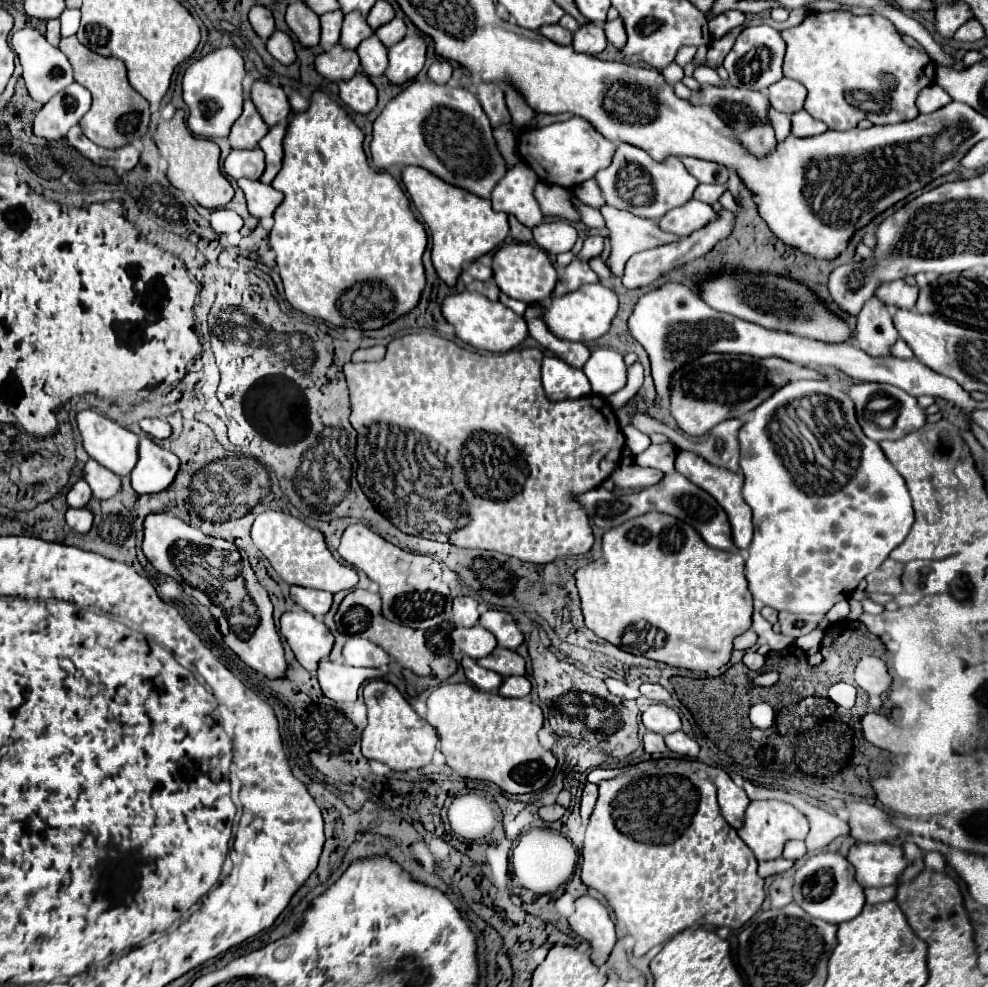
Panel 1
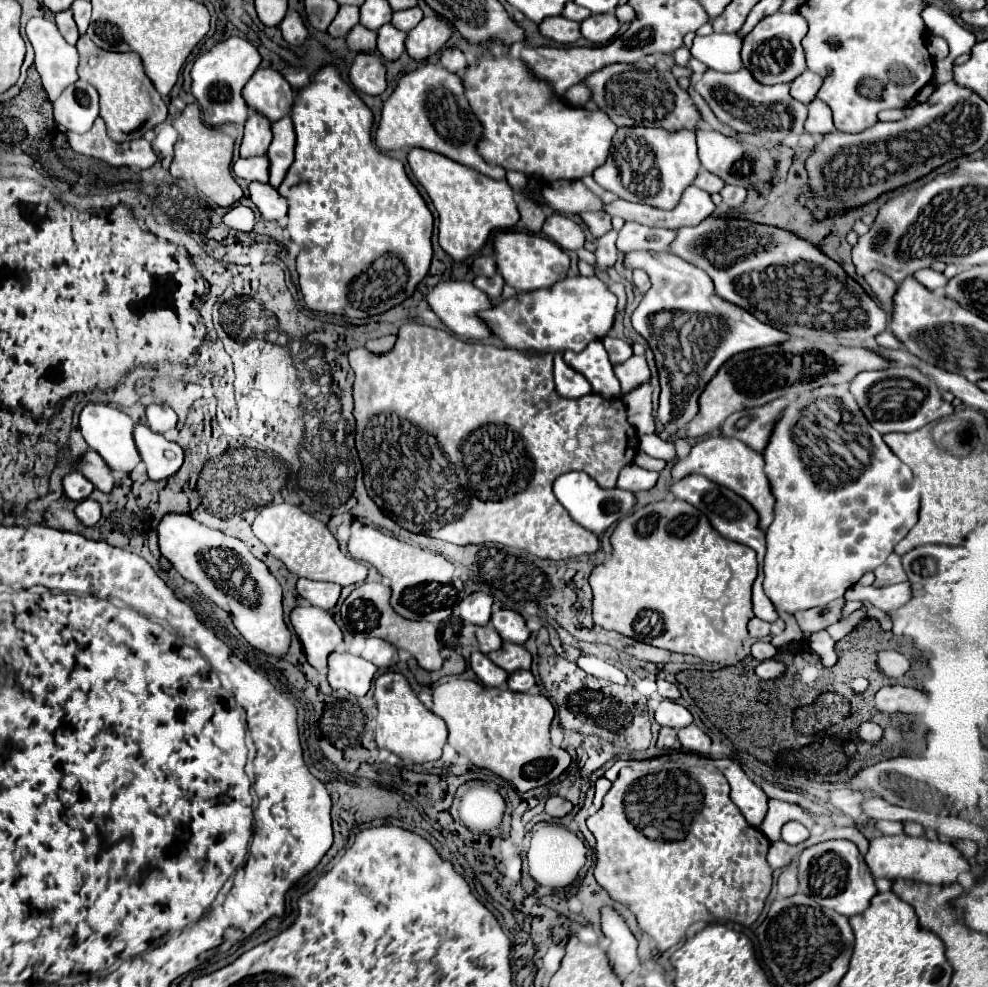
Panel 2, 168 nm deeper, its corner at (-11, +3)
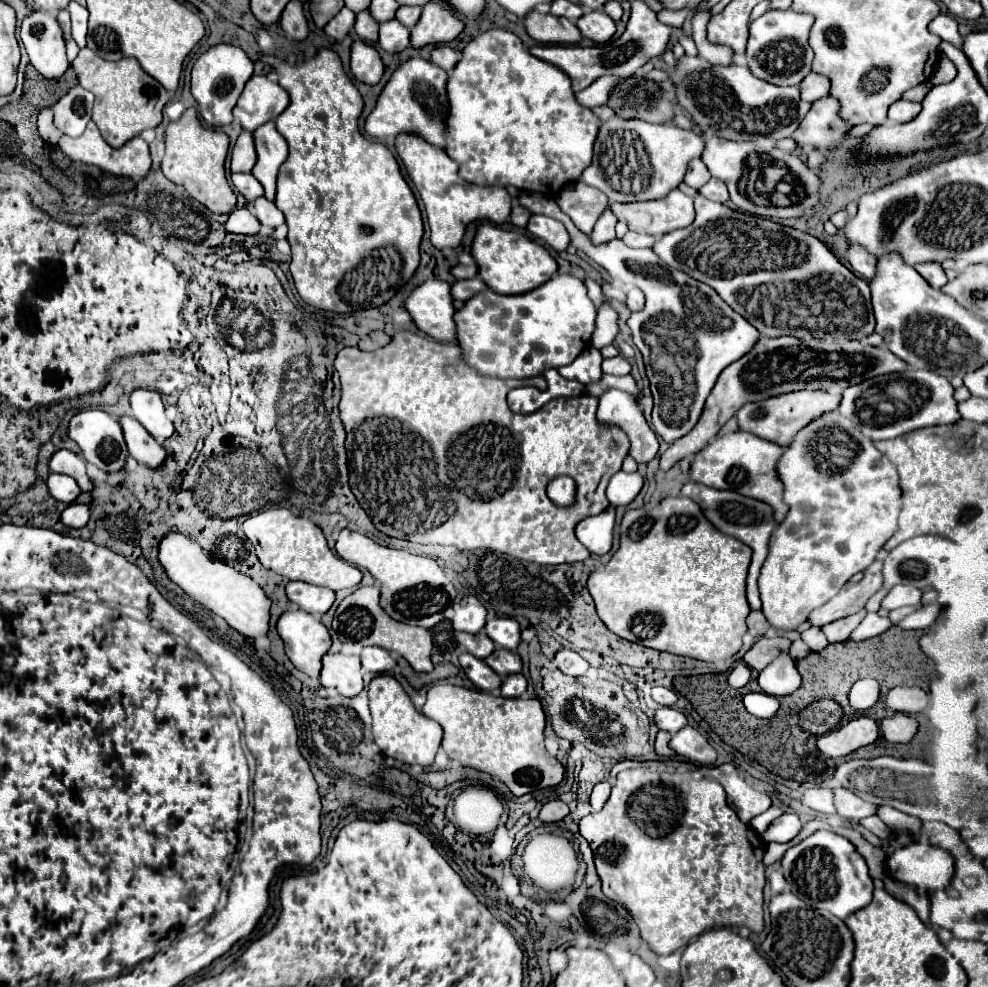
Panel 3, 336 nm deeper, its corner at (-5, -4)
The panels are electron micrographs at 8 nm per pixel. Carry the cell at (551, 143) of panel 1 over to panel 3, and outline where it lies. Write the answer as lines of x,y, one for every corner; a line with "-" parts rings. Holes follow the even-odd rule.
505,29
481,33
463,49
463,53
475,55
461,59
447,81
451,105
447,117
447,155
459,163
459,175
475,185
513,185
523,191
537,191
551,197
565,185
579,181
583,169
591,165
601,119
575,101
567,75
551,63
533,59
521,39

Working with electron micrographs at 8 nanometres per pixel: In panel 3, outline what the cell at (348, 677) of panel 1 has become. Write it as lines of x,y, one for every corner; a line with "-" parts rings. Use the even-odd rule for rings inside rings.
341,653
323,655
321,685
337,689
343,697
355,697
363,689
359,657
347,657

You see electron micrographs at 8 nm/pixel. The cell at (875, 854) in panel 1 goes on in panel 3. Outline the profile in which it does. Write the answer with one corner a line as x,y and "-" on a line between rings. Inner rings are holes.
915,841
907,847
897,849
887,857
887,869
893,879
923,887
927,891
939,891
953,879
953,857
929,845
927,841

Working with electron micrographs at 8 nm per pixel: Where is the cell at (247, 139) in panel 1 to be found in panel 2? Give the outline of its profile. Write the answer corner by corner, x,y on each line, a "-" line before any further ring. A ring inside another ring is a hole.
251,112
245,122
245,136
241,142
241,158
265,156
271,144
271,122
265,116

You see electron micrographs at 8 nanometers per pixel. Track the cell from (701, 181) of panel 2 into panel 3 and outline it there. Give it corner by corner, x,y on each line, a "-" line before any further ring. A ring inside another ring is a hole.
693,159
693,161
689,163
687,175
685,175
685,183
687,183
689,187
693,187
693,189
701,189
709,179
711,179
711,175
709,175
707,167
703,165
703,161
701,161
701,159

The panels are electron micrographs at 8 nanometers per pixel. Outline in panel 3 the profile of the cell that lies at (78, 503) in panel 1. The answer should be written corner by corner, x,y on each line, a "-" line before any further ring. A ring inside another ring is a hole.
51,473
49,479
47,479
47,485
49,485
51,497
55,497
57,501
67,503
67,505
71,505
79,497
79,493
81,493
79,485
71,477
67,477
67,475

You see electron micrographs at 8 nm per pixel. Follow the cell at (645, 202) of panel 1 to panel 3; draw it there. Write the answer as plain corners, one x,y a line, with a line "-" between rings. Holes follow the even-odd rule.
611,117
605,121
599,129
597,141
595,141
595,155
591,167
587,167
581,175
581,179
603,191
611,203
633,203
633,201
651,201
651,199
663,199
663,195
669,195
669,191
677,189
687,171
687,163
695,157
699,157
703,151
703,139
699,139
695,133
679,129
675,125
655,125
655,123
645,123
637,119
619,119

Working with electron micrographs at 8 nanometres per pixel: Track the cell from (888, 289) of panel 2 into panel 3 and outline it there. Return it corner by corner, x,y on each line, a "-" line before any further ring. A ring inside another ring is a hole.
849,247
847,249
847,261
851,263
853,271
863,277
867,283
875,277
875,263
877,259
873,255
869,255
865,249
861,247

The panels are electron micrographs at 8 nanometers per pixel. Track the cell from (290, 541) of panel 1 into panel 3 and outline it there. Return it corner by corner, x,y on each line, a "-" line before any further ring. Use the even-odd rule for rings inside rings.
271,507
257,515
251,515
243,523
247,539
253,543
257,559
263,567
287,577
289,581
305,581
311,585
329,587
333,591
355,587
361,581
361,571
337,557
329,547
323,531
309,519
293,515
289,509

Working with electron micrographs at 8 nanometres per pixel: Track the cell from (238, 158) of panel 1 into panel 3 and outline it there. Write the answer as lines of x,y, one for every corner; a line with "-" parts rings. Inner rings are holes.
233,173
233,185
241,195
245,195
249,201
263,195
263,185
253,177
253,173

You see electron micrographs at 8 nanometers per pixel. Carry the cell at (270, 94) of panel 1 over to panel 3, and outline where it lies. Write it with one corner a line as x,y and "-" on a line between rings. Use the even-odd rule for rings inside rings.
253,75
241,93
233,115
245,131
255,131
263,123
277,119
287,105
289,95
273,77

